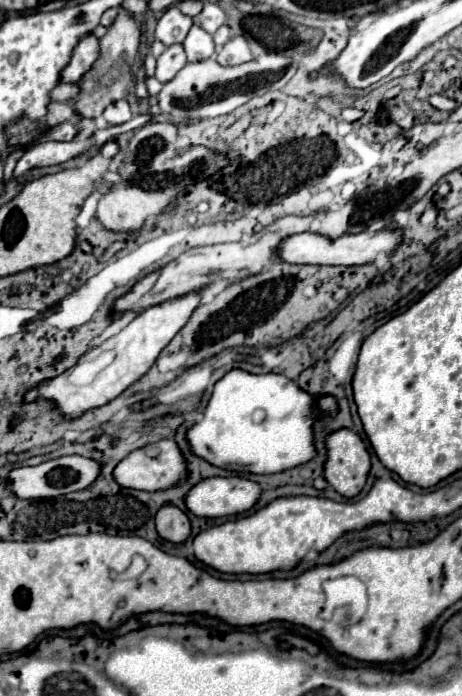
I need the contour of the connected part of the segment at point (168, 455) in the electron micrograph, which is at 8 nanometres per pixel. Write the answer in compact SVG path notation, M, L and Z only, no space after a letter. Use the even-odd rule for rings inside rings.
M162 439L158 443L150 443L142 449L136 449L126 459L122 459L118 467L114 469L114 479L122 487L132 487L132 489L142 489L142 491L162 491L184 481L186 477L188 477L186 459L174 439Z

